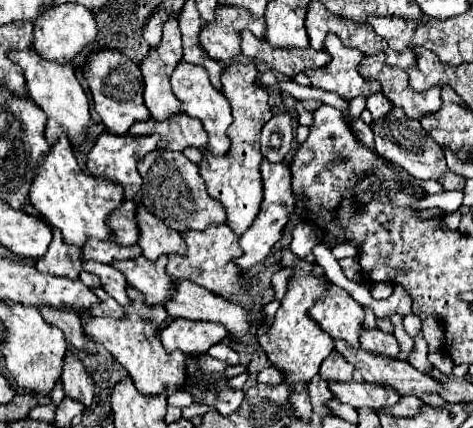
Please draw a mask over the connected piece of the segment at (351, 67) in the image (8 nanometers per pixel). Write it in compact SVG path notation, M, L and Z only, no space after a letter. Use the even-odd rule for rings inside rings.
M329 35L325 51L331 55L329 67L305 71L305 75L311 79L311 85L337 93L345 101L351 101L355 97L369 97L369 85L359 73L359 65L363 61L361 51L345 47L335 35Z

